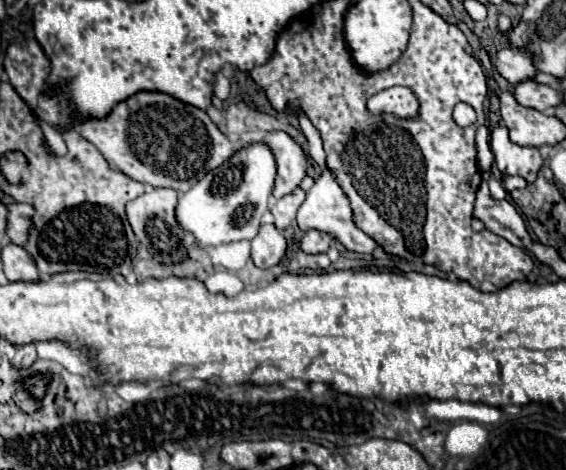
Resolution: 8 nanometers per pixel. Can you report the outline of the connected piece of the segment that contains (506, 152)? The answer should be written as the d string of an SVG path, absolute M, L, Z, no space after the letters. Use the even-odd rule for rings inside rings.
M499 125L491 131L491 149L495 155L495 163L503 175L519 175L527 183L535 181L543 165L543 157L535 147L521 147L509 141L507 127Z

